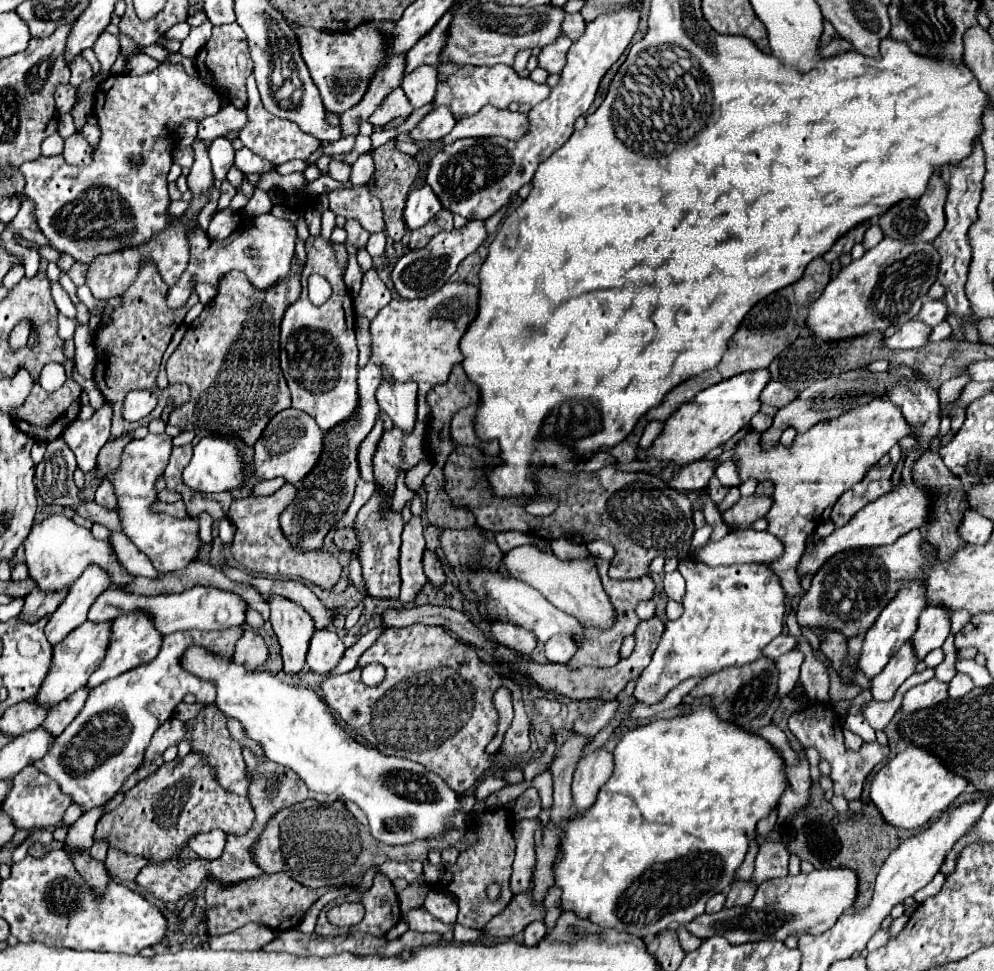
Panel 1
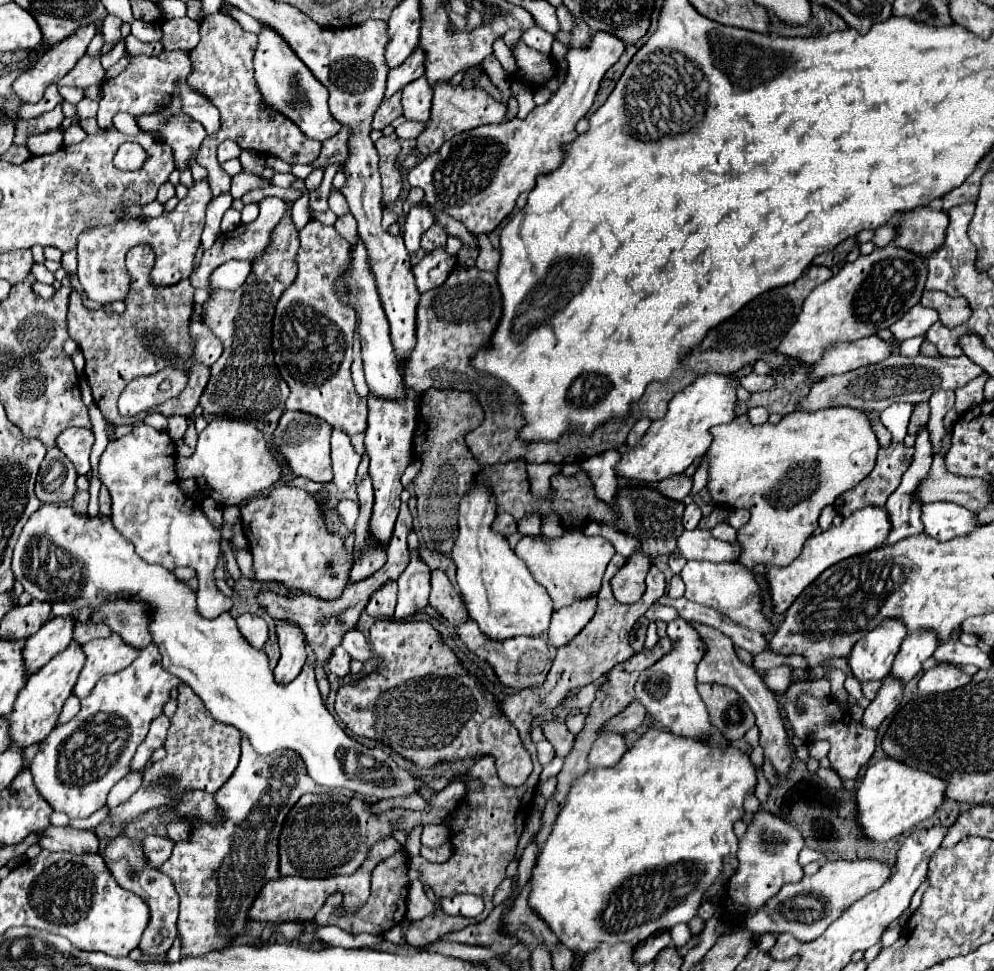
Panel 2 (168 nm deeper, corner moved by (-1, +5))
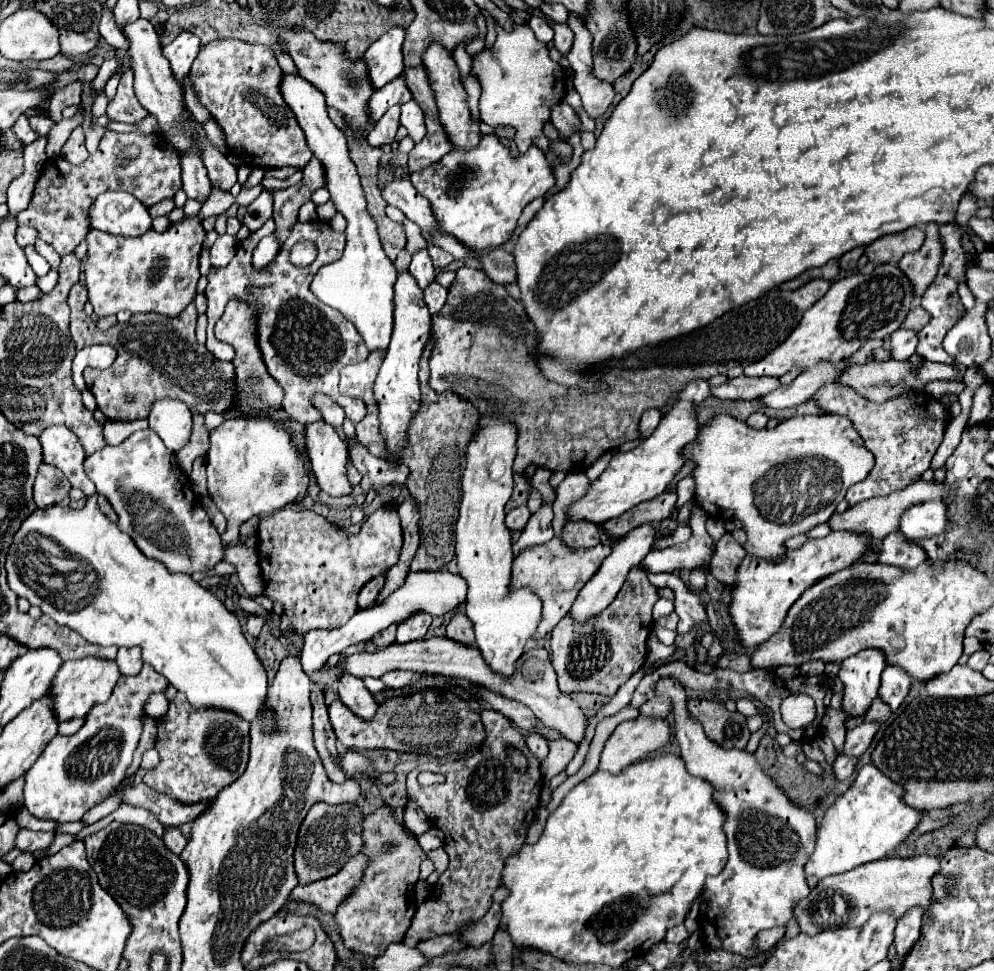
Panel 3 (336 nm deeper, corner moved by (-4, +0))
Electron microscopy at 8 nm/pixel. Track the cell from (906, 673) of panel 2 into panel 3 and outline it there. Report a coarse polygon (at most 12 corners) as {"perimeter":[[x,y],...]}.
{"perimeter":[[890,664],[878,696],[896,710],[908,696],[912,676]]}

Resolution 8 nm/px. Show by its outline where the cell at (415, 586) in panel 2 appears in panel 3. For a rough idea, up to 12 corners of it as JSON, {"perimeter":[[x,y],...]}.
{"perimeter":[[416,612],[398,624],[396,642],[424,638],[432,616]]}

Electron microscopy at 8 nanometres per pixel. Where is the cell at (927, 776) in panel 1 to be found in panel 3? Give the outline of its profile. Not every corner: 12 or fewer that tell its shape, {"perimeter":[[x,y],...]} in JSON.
{"perimeter":[[872,764],[818,828],[806,876],[884,858],[924,810]]}

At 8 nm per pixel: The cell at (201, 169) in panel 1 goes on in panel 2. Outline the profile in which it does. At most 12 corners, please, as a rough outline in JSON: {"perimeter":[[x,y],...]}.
{"perimeter":[[195,183],[171,213],[79,235],[77,277],[99,305],[125,301],[125,255],[151,245],[153,285],[191,265],[211,201]]}

